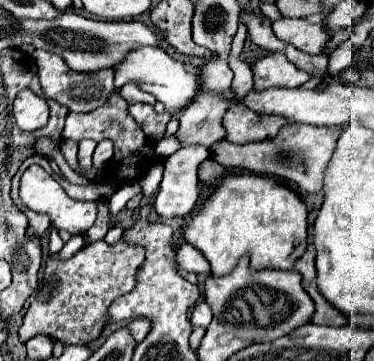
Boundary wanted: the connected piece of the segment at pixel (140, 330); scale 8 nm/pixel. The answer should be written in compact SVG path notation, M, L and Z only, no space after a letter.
M134 319L134 321L126 323L126 327L128 327L128 331L132 333L132 337L138 339L138 343L140 343L140 341L146 337L146 331L150 329L150 323L146 323L144 319Z

